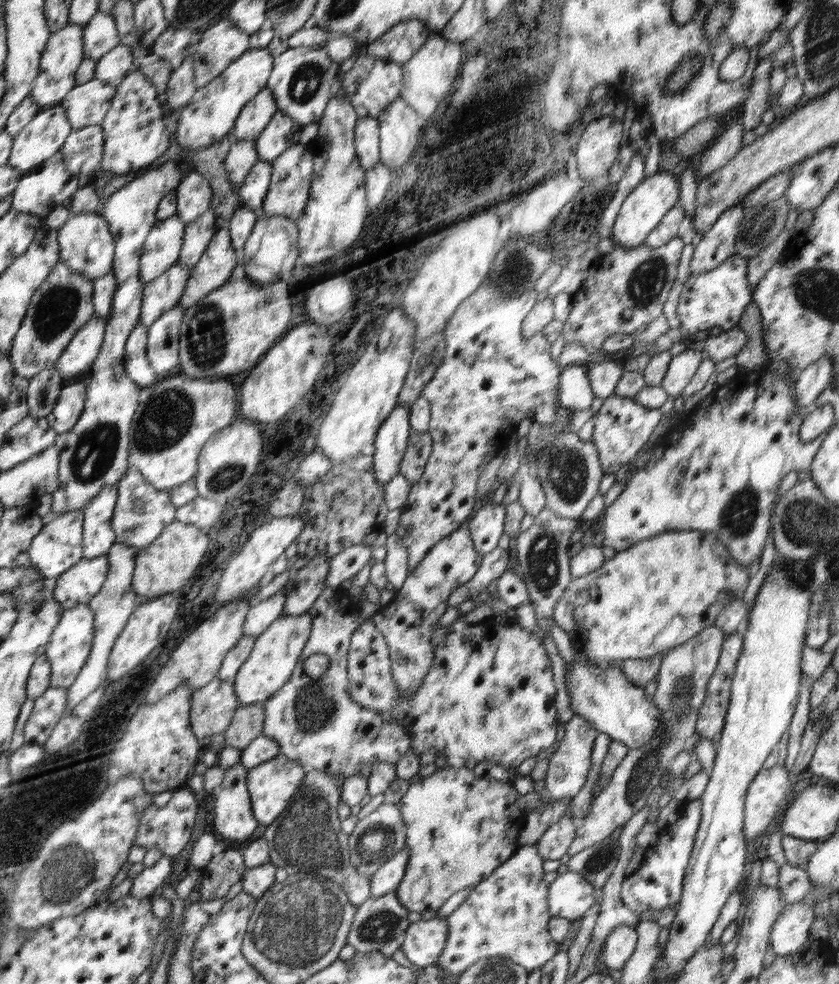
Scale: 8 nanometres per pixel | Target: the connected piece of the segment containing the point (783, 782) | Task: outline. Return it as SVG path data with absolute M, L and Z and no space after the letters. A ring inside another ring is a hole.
M774 765L760 772L750 783L744 803L744 836L748 841L770 830L774 816L785 804L785 796L791 787L788 771L784 766Z

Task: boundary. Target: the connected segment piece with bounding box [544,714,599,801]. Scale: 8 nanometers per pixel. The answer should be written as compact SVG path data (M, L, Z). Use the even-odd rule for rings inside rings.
M574 715L565 724L560 735L560 745L550 757L545 776L544 791L551 800L572 798L584 784L591 765L591 752L599 732L583 716Z

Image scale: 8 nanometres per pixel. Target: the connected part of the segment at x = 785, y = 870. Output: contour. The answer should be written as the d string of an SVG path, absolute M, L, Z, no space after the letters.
M788 860L780 867L779 882L782 901L786 905L792 905L804 901L810 893L811 881L806 870L800 867L792 867Z

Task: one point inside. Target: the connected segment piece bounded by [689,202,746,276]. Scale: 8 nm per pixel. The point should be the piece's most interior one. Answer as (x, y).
(718, 243)

